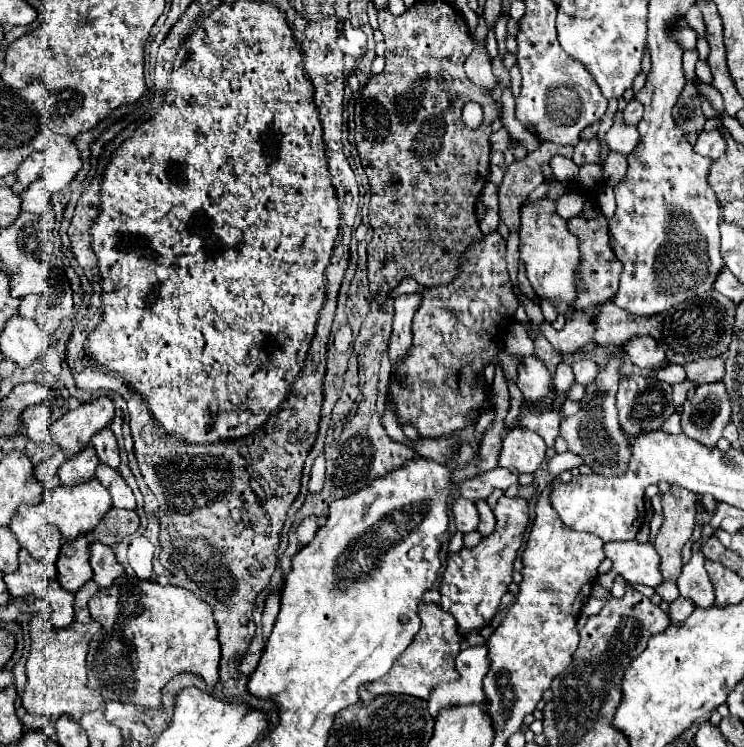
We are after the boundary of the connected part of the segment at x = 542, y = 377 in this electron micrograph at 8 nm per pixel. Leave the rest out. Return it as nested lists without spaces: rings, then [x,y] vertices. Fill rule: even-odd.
[[[535,355],[523,357],[519,369],[517,369],[517,385],[527,401],[539,403],[547,397],[547,393],[553,389],[553,377],[545,363],[537,359]]]

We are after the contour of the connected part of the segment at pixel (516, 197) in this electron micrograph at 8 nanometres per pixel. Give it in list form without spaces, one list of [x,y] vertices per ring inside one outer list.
[[[543,141],[541,147],[533,153],[529,153],[525,159],[521,161],[513,161],[509,167],[507,167],[507,173],[503,177],[503,183],[499,187],[499,219],[509,227],[511,235],[509,235],[509,241],[507,241],[507,267],[509,267],[509,275],[517,275],[517,265],[519,265],[519,209],[521,205],[525,203],[527,195],[543,183],[543,175],[541,175],[541,165],[549,163],[553,155],[565,155],[567,158],[572,158],[574,148],[572,146],[558,146],[549,143],[549,141]]]

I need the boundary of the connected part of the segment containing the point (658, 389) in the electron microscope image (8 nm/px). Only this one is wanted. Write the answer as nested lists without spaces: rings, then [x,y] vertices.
[[[623,375],[617,391],[617,411],[619,411],[619,423],[627,435],[641,435],[649,431],[657,431],[661,423],[675,411],[671,403],[671,385],[657,381],[655,377],[643,377],[643,375]]]

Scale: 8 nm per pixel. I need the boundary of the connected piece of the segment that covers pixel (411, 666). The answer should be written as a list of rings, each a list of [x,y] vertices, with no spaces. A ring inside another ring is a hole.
[[[421,603],[419,605],[419,619],[421,619],[421,629],[415,635],[413,643],[405,649],[401,659],[393,663],[391,671],[377,679],[377,683],[369,683],[369,687],[363,687],[363,695],[369,695],[371,699],[377,695],[387,695],[387,693],[397,693],[397,695],[411,695],[417,699],[427,699],[429,691],[437,687],[441,681],[457,681],[457,669],[455,669],[455,657],[461,651],[463,639],[457,635],[457,623],[453,615],[441,611],[439,605],[433,603]]]

